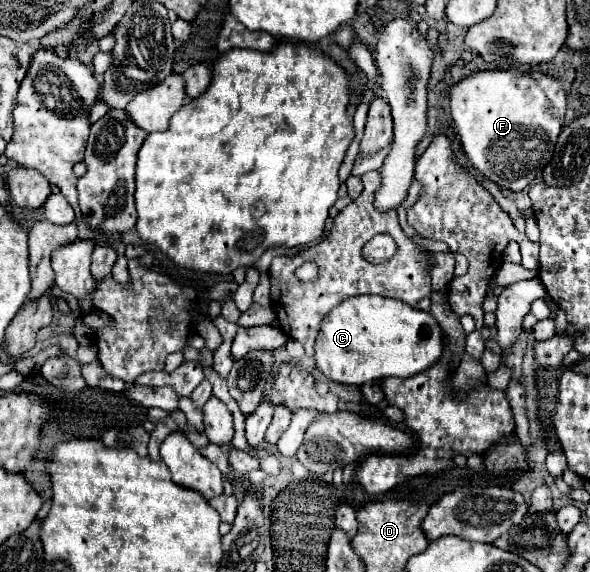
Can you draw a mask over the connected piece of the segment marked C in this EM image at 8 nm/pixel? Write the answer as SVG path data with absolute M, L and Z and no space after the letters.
M356 295L336 305L320 323L314 343L316 369L330 381L364 385L382 377L412 377L442 355L442 329L430 313L378 295Z

